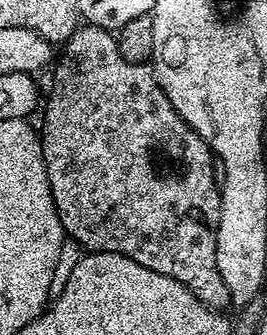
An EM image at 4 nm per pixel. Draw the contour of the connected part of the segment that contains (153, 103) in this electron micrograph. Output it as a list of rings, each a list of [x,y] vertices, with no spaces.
[[[81,25],[68,37],[66,49],[68,49],[68,55],[61,60],[60,67],[58,67],[59,62],[55,67],[55,70],[57,69],[56,79],[52,82],[52,95],[48,98],[48,107],[44,110],[44,134],[42,130],[40,138],[40,147],[44,150],[44,167],[50,180],[50,192],[56,205],[56,211],[60,214],[60,223],[65,235],[76,241],[85,251],[93,254],[114,252],[154,272],[162,272],[162,276],[170,276],[178,280],[178,284],[185,286],[199,302],[208,306],[209,309],[217,312],[227,311],[226,308],[230,306],[232,297],[216,267],[215,228],[216,221],[220,218],[220,192],[218,170],[214,165],[212,150],[204,143],[202,136],[198,136],[198,132],[189,128],[186,120],[182,120],[182,116],[174,112],[174,104],[170,104],[166,92],[162,92],[151,65],[131,62],[122,56],[122,52],[118,52],[116,34],[113,31],[104,30],[100,26]]]

